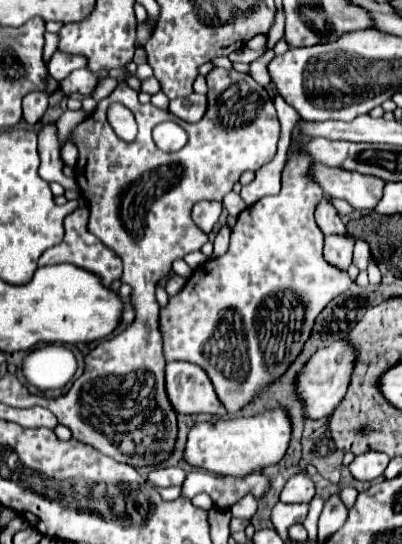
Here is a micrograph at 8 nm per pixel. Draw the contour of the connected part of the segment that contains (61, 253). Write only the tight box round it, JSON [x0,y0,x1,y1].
[39,205,123,287]

